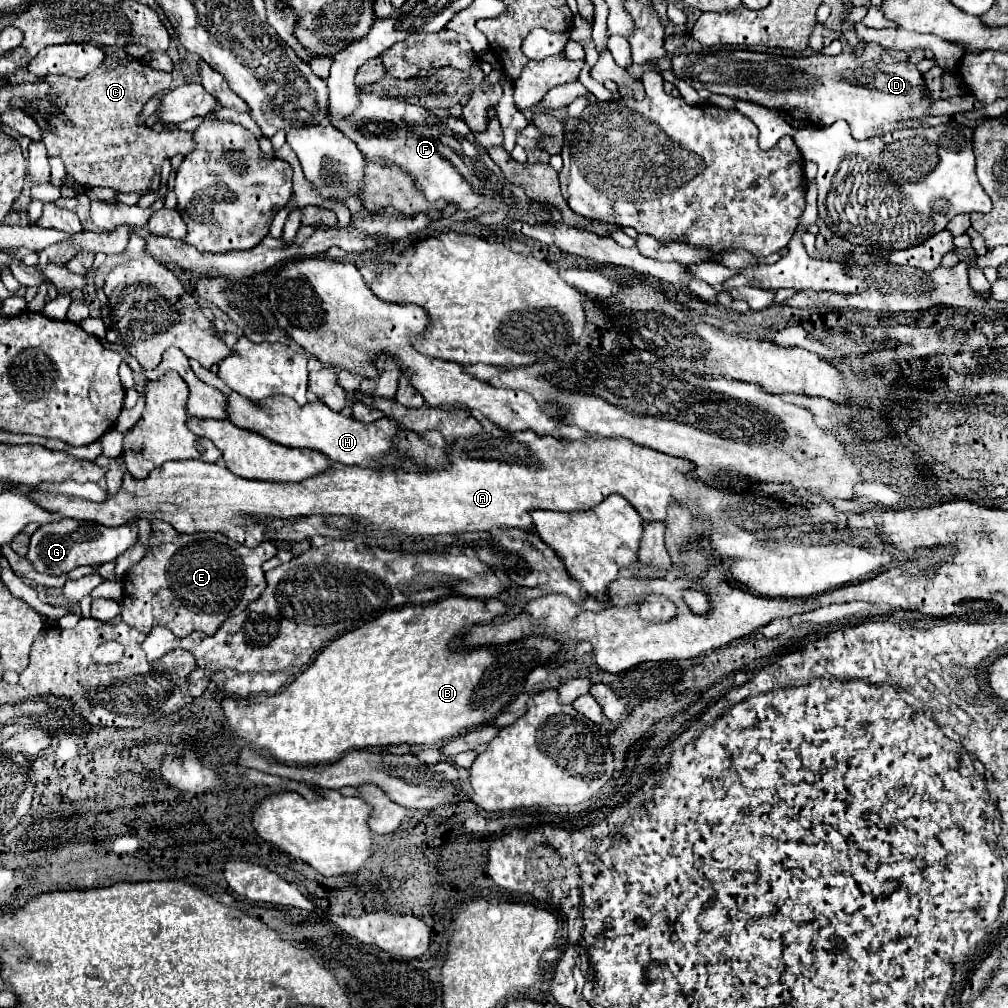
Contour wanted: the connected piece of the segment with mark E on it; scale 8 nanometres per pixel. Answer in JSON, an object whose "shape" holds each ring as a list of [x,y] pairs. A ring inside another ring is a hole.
{"shape":[[[166,521],[152,523],[152,551],[132,567],[132,571],[124,577],[124,599],[122,599],[122,621],[140,633],[148,633],[156,625],[168,627],[174,635],[184,637],[192,631],[216,631],[232,613],[244,611],[252,601],[256,601],[266,589],[266,579],[262,571],[262,563],[276,555],[276,545],[270,541],[260,543],[250,549],[228,539],[224,533],[194,533],[184,535],[176,533],[172,525]]]}

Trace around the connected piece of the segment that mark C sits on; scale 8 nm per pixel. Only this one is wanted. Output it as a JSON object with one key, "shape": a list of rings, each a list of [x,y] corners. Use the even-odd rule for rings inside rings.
{"shape":[[[132,61],[128,65],[120,65],[112,71],[108,71],[104,65],[96,69],[96,73],[90,73],[82,79],[70,79],[60,75],[48,75],[46,81],[52,87],[52,97],[60,101],[60,109],[64,111],[64,121],[68,123],[50,123],[54,127],[52,133],[44,131],[42,143],[46,145],[48,157],[62,157],[66,173],[74,177],[76,183],[84,187],[110,187],[118,193],[142,193],[146,195],[152,187],[154,175],[162,169],[162,163],[166,159],[172,159],[174,155],[186,155],[194,149],[192,145],[192,133],[186,131],[154,131],[148,127],[138,125],[138,113],[142,107],[156,95],[162,95],[170,89],[172,75],[164,71],[150,69],[142,61]]]}

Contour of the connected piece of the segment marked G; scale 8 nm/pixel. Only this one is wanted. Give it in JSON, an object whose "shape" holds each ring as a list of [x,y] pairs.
{"shape":[[[60,519],[38,527],[38,531],[30,539],[26,559],[38,573],[64,575],[80,565],[102,565],[114,561],[118,555],[128,551],[136,541],[138,541],[138,529],[134,525],[104,527],[90,521]]]}

